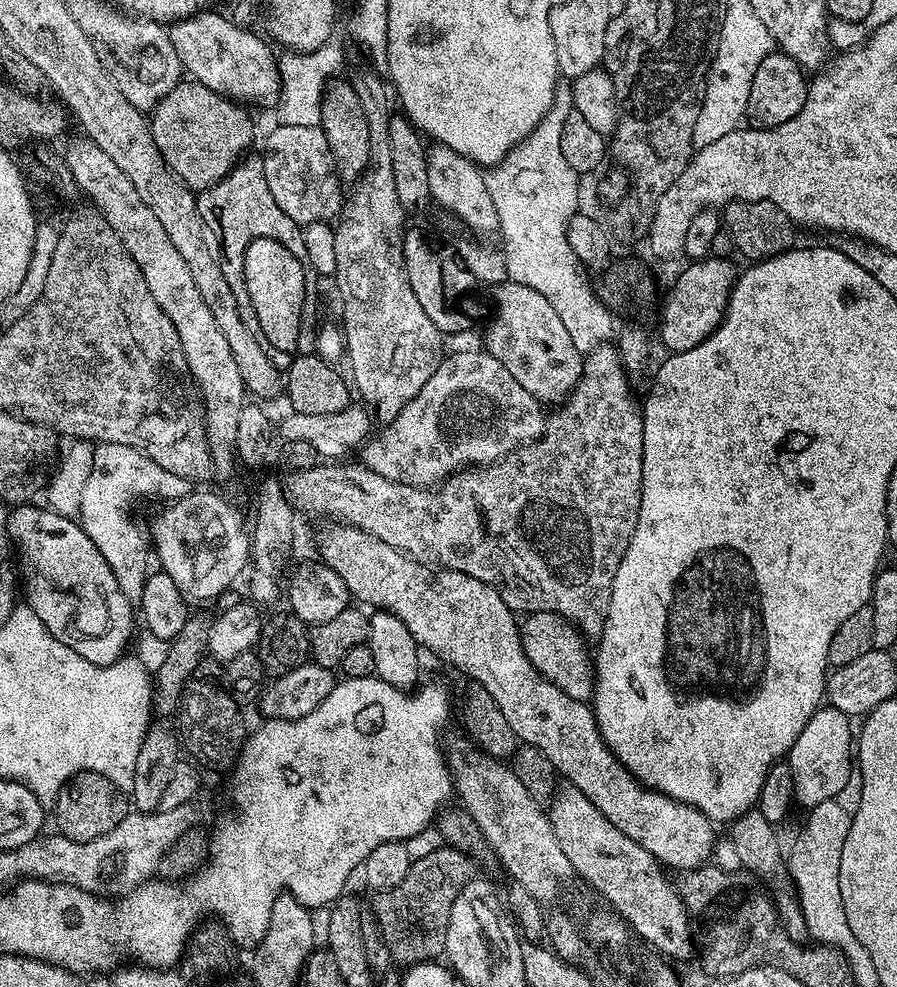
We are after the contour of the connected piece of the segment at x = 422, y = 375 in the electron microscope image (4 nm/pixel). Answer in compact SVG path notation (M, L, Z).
M371 128L368 169L351 189L334 228L334 267L344 307L346 360L352 363L350 380L382 424L391 423L430 382L446 352L445 337L410 290L404 269L404 219L406 213L394 186L388 128Z

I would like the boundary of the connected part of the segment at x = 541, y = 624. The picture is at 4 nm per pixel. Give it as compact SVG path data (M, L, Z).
M553 612L527 613L519 621L519 626L522 650L526 654L526 658L530 658L534 670L538 670L538 674L542 674L554 686L558 686L563 692L570 694L570 698L585 702L591 701L594 691L594 656L590 648L584 645L587 644L585 637L581 636L568 621Z

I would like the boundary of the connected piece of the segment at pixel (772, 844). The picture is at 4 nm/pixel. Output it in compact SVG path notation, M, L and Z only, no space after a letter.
M751 808L734 820L730 828L732 828L730 839L736 848L743 869L751 872L757 879L763 880L762 878L764 878L774 881L773 904L785 932L796 941L807 939L809 935L805 915L802 914L800 900L796 898L795 885L789 879L786 879L784 850L780 848L775 825L770 824L766 818L762 817L758 808Z

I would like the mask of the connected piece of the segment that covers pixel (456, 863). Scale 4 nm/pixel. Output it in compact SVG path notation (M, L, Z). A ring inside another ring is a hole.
M439 848L434 850L434 854L426 854L426 858L414 860L406 878L402 878L398 886L375 897L377 900L370 905L370 911L376 916L382 938L395 953L397 965L427 964L444 956L450 906L454 906L454 898L458 898L458 894L462 894L464 887L477 875L472 862L471 855L458 849Z

